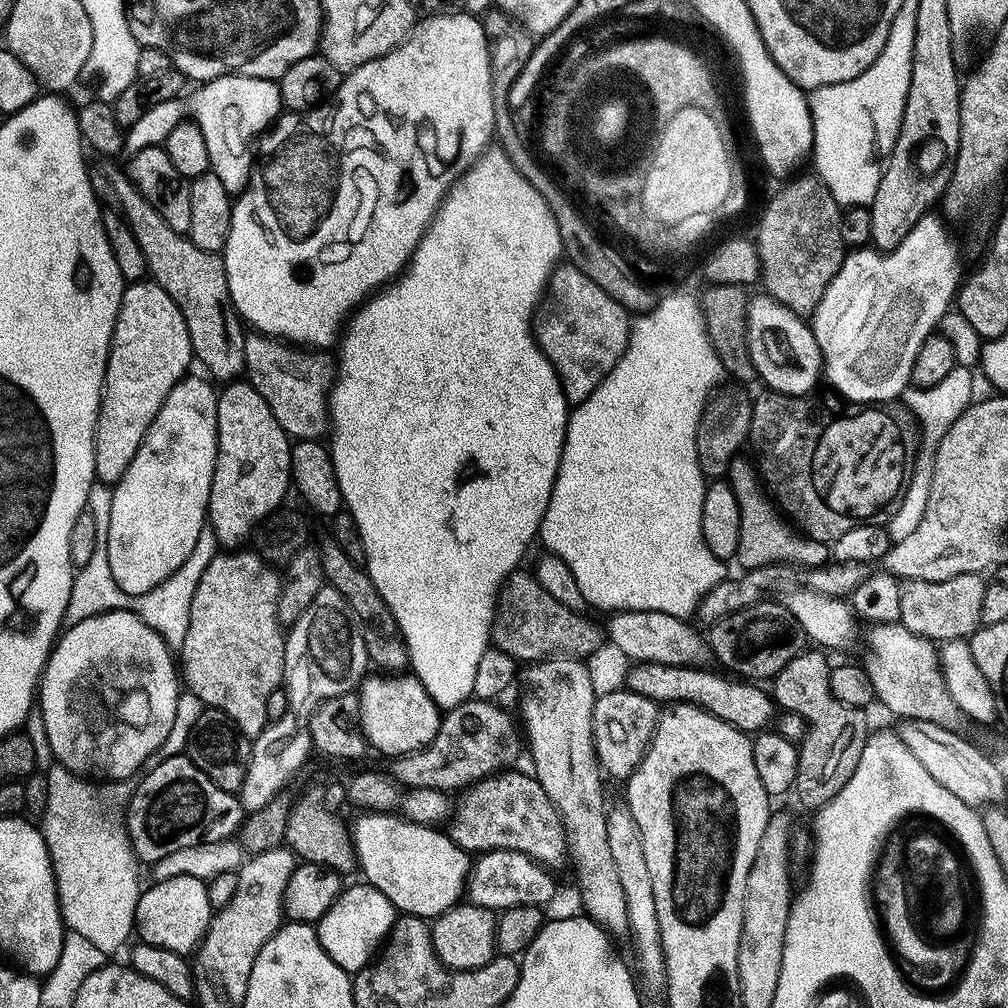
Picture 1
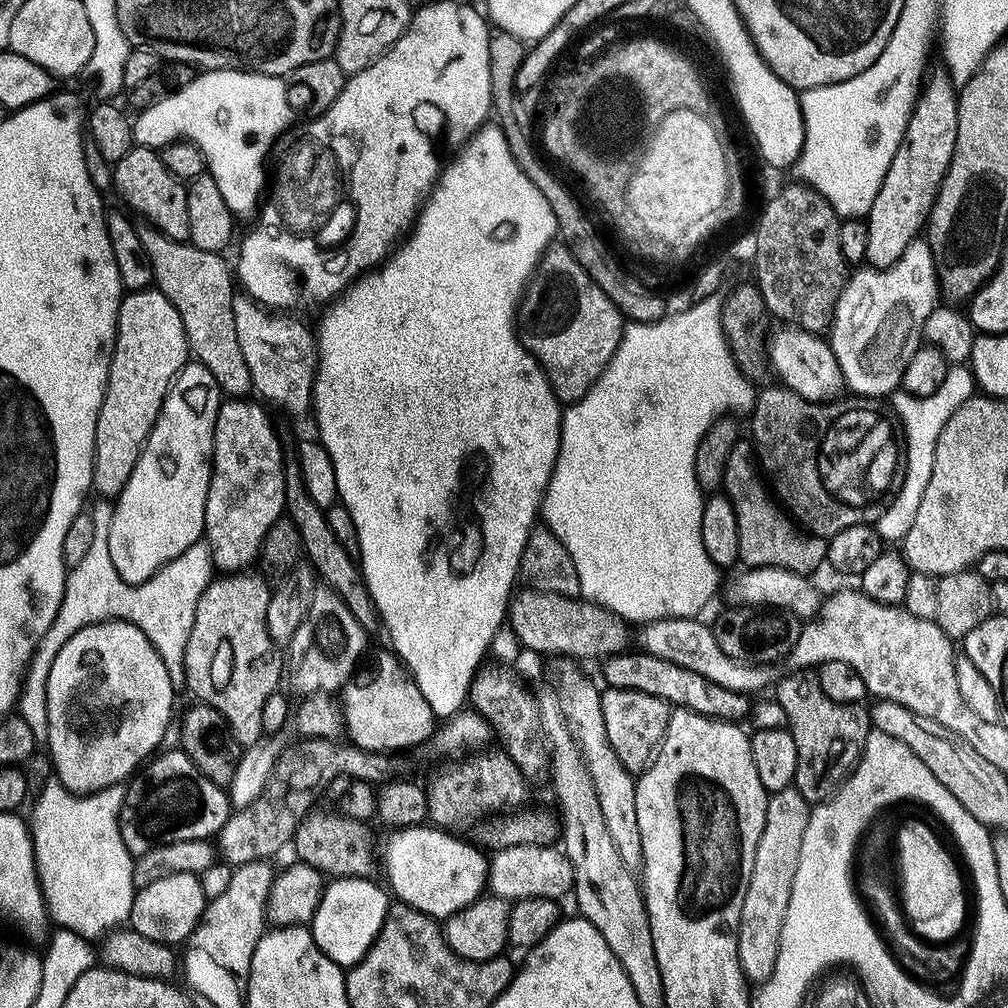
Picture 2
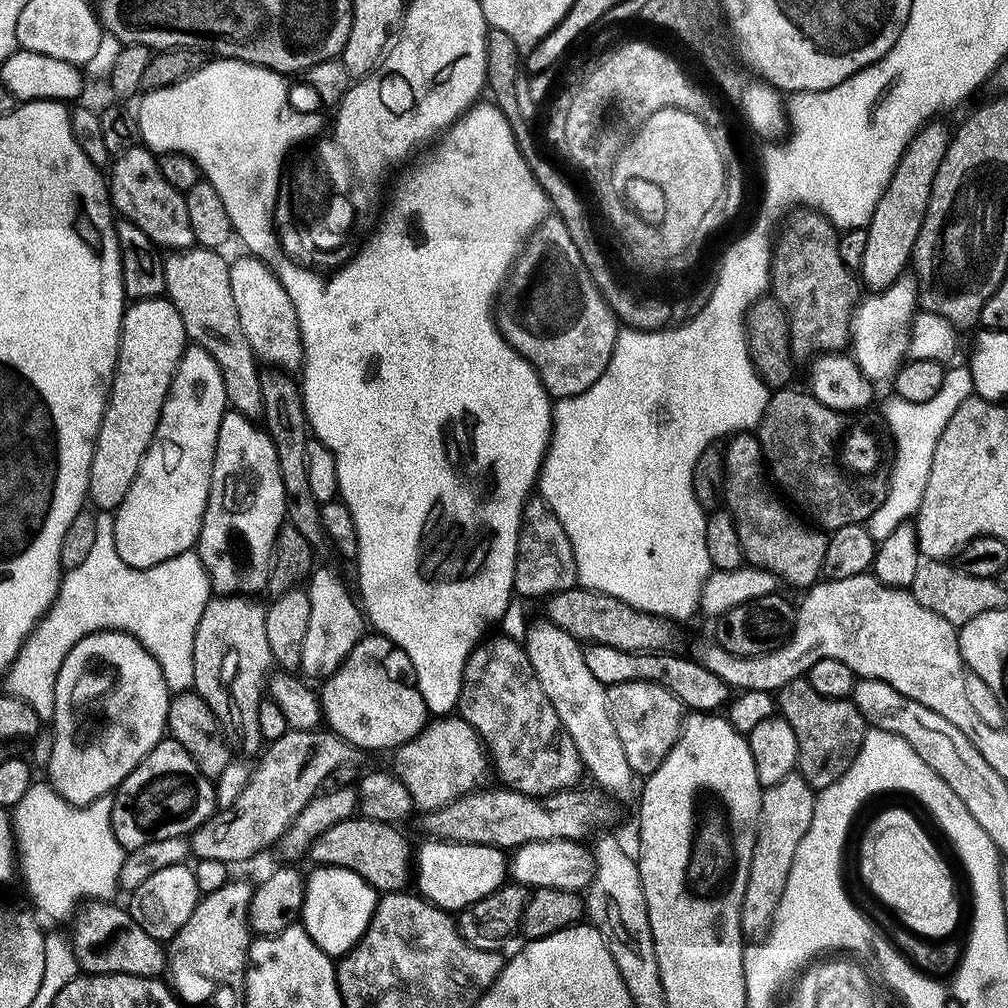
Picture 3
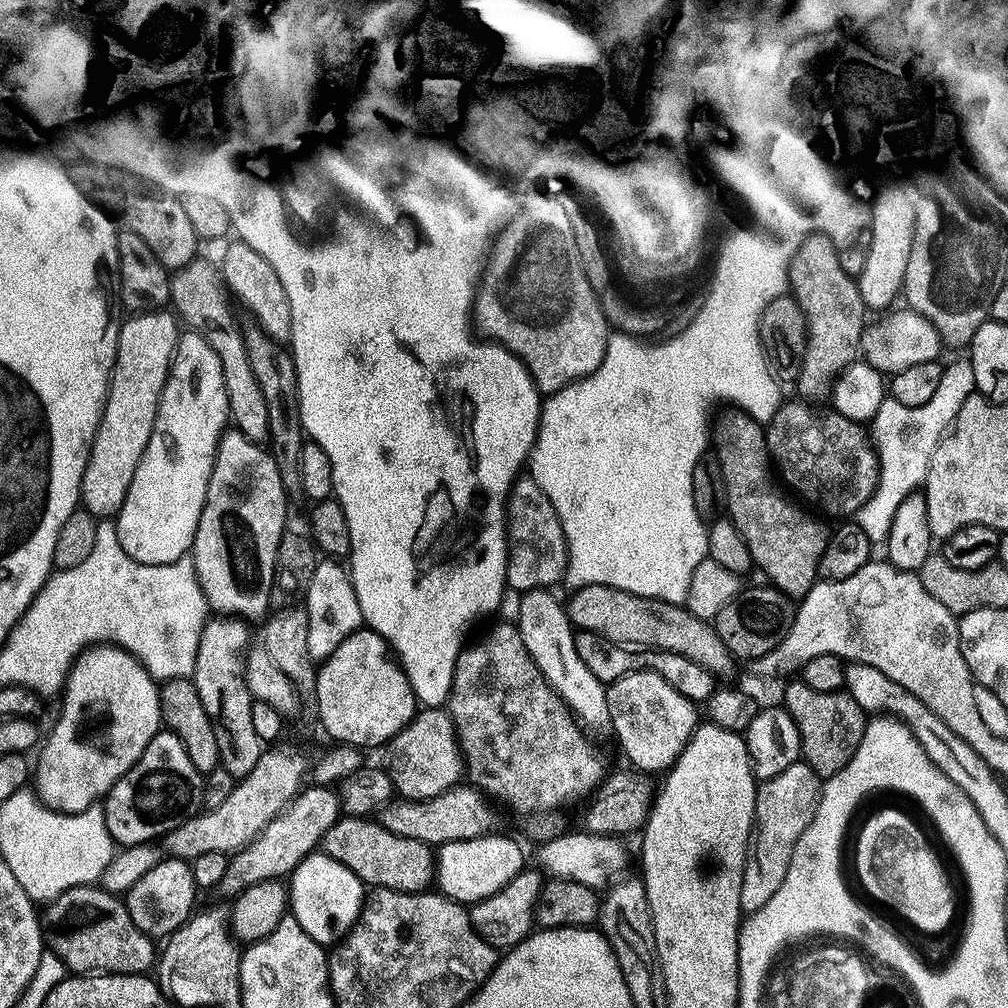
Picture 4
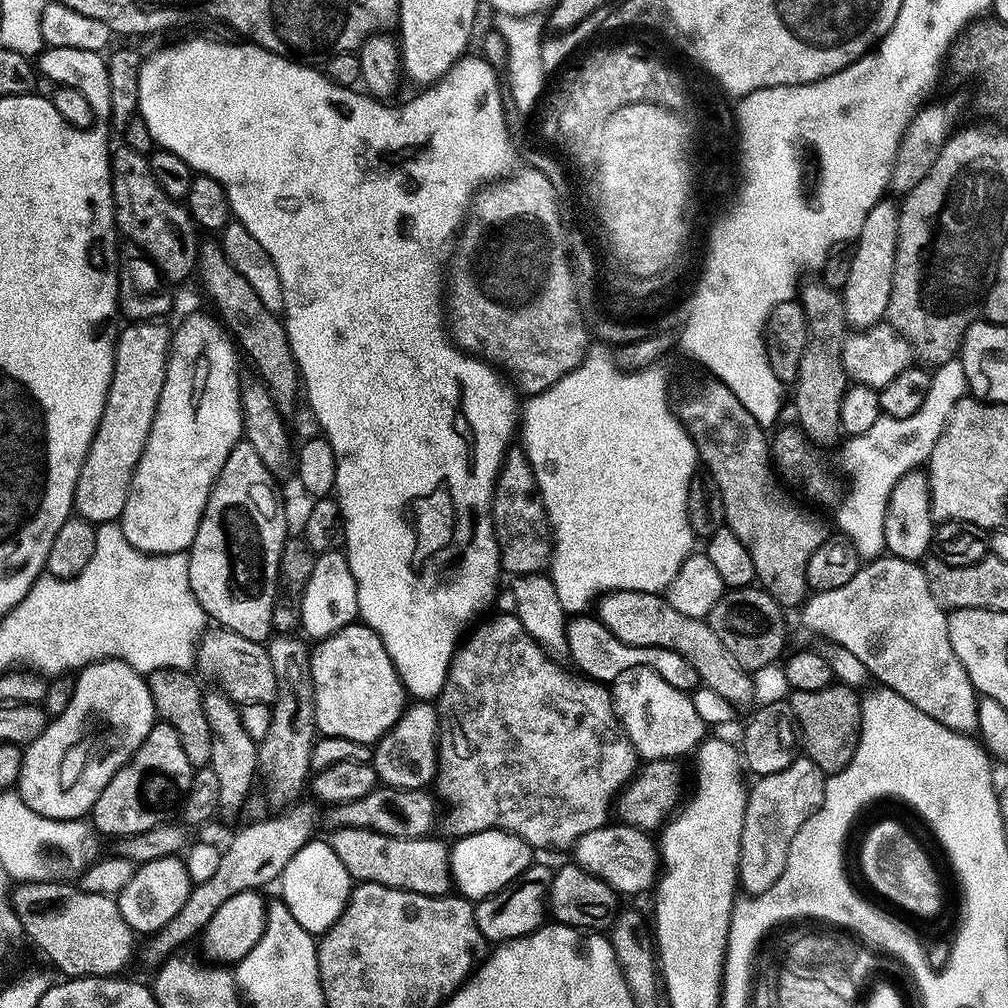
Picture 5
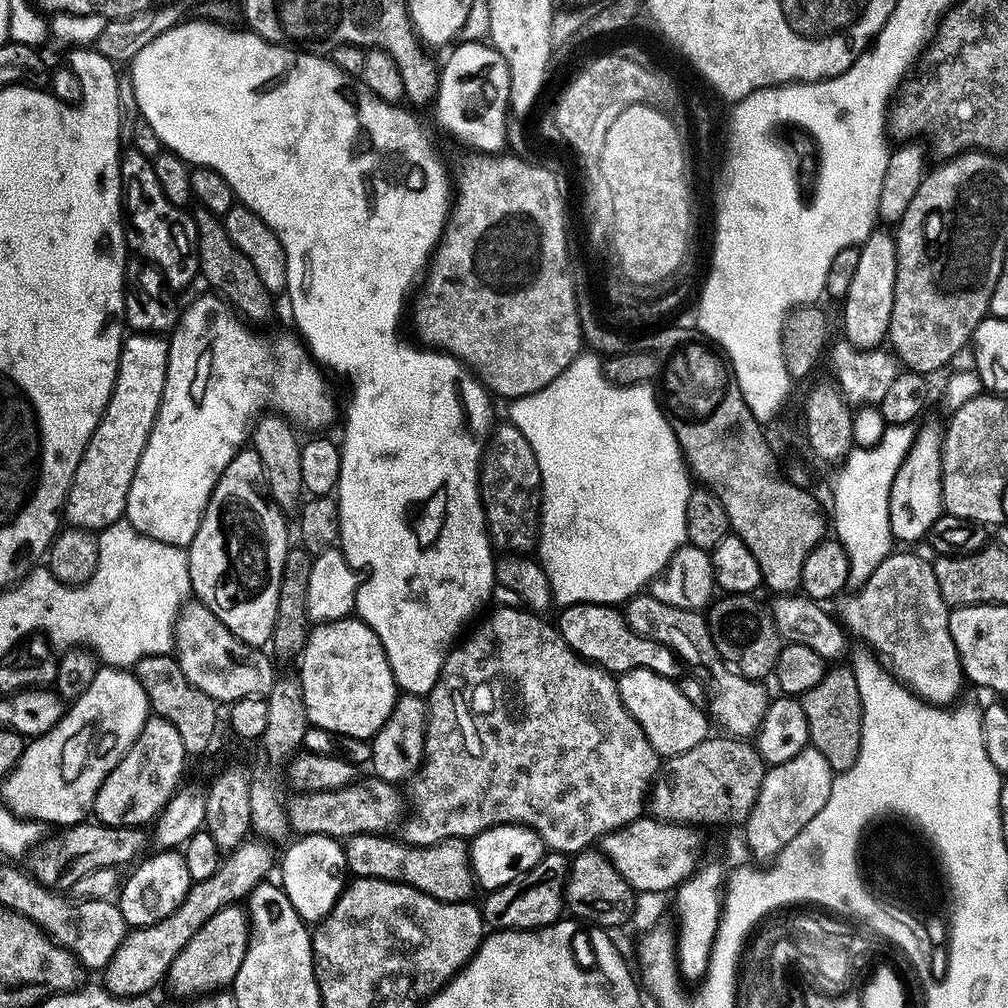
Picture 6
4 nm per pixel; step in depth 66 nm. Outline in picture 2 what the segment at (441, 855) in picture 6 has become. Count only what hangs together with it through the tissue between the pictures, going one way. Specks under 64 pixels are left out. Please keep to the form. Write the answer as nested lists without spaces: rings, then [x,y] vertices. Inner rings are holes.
[[[313,810],[300,821],[296,828],[296,835],[292,837],[290,844],[296,847],[295,859],[306,866],[314,866],[325,878],[335,877],[371,877],[372,872],[372,836],[368,833],[369,825],[362,820],[352,820],[349,816],[333,814],[327,816],[324,812]]]

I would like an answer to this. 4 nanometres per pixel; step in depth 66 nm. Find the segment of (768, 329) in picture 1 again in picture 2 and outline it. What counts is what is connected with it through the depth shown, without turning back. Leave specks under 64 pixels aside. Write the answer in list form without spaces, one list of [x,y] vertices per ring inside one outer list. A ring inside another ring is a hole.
[[[776,326],[780,328],[776,328],[772,332],[772,337],[767,337],[766,340],[766,355],[768,357],[768,363],[770,365],[771,371],[774,373],[775,379],[779,381],[783,387],[790,389],[792,392],[797,392],[802,398],[806,398],[807,400],[813,402],[832,402],[832,399],[835,398],[836,395],[839,394],[840,391],[845,391],[846,385],[844,383],[844,375],[842,374],[842,370],[838,366],[838,358],[834,358],[834,350],[832,349],[832,345],[828,343],[827,339],[823,335],[817,334],[815,332],[808,332],[805,328],[801,328],[799,326]]]

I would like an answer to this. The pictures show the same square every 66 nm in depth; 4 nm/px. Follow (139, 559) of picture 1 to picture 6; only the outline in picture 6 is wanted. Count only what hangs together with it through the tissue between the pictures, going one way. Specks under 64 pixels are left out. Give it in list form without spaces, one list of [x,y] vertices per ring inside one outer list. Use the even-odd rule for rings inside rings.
[[[215,294],[207,295],[198,297],[188,309],[185,307],[181,311],[180,320],[176,323],[176,329],[170,334],[170,339],[168,340],[168,369],[166,370],[166,386],[162,394],[162,402],[160,403],[154,426],[150,430],[150,438],[146,442],[146,450],[142,450],[142,458],[138,462],[138,470],[134,474],[134,482],[130,482],[130,494],[126,502],[126,519],[129,524],[134,526],[134,530],[138,530],[144,536],[154,538],[163,544],[174,544],[177,546],[191,544],[194,534],[200,525],[202,514],[208,505],[210,494],[220,480],[220,475],[226,470],[226,466],[236,456],[236,453],[249,443],[252,425],[265,409],[287,418],[293,425],[299,426],[301,429],[304,427],[324,430],[324,427],[332,420],[332,396],[328,393],[327,382],[324,381],[325,373],[322,371],[321,365],[312,359],[312,354],[309,352],[307,344],[300,339],[299,335],[293,334],[291,331],[289,331],[290,333],[280,332],[273,340],[263,340],[262,337],[255,336],[252,333],[255,331],[237,313],[233,312],[232,307],[225,304],[219,296]]]

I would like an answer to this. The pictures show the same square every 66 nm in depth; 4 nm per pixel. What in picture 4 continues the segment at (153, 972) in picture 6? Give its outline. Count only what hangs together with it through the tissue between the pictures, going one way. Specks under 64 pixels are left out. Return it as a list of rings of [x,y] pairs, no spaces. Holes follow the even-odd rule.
[[[305,787],[247,846],[229,859],[219,891],[225,892],[228,898],[235,898],[258,882],[287,877],[308,855],[321,847],[326,830],[330,830],[330,826],[334,826],[341,816],[340,797],[335,787]]]

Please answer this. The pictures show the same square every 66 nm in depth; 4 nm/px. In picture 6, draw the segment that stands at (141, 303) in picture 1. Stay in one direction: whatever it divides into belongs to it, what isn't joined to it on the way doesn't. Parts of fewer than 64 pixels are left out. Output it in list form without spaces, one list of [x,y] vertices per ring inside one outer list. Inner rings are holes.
[[[128,334],[120,346],[120,361],[112,393],[94,434],[78,462],[63,515],[69,525],[89,530],[109,528],[126,513],[130,482],[162,402],[168,369],[168,340],[160,334]]]

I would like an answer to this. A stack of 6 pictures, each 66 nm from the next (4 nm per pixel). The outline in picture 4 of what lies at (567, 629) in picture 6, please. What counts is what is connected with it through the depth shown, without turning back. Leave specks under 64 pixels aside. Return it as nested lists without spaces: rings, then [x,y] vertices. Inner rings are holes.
[[[579,631],[575,638],[575,650],[578,651],[578,656],[585,663],[586,668],[605,684],[612,683],[630,672],[650,671],[665,678],[666,682],[674,686],[674,690],[696,704],[707,701],[716,689],[716,678],[712,673],[706,671],[704,667],[698,666],[697,663],[690,662],[689,659],[684,659],[681,655],[674,655],[673,652],[667,652],[664,649],[623,648],[619,644],[602,639],[593,632]]]

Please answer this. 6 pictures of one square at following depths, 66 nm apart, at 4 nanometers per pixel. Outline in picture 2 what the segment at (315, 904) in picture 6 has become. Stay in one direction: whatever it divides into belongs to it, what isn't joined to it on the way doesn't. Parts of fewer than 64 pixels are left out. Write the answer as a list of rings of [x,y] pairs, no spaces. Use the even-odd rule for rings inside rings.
[[[335,877],[324,887],[310,925],[312,937],[331,961],[343,968],[357,964],[380,933],[388,913],[389,893],[367,877]]]

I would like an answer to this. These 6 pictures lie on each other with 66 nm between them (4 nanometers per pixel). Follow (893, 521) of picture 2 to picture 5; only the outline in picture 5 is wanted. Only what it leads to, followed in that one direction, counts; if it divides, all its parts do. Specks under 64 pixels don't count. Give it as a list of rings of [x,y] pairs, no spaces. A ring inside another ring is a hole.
[[[960,359],[939,365],[932,372],[930,394],[922,402],[922,410],[910,414],[910,418],[894,418],[881,414],[878,422],[866,430],[866,434],[848,436],[843,441],[840,460],[852,479],[852,489],[843,493],[836,512],[836,524],[843,535],[854,542],[861,558],[875,558],[885,551],[884,519],[888,499],[898,482],[907,472],[919,469],[934,450],[942,430],[947,426],[954,406],[965,399],[968,392],[966,370]]]

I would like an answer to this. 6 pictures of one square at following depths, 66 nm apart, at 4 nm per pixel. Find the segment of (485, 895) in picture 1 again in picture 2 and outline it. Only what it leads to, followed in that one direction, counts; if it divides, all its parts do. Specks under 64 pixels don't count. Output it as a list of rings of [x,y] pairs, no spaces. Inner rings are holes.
[[[523,844],[501,848],[491,853],[486,873],[486,884],[491,895],[515,902],[526,898],[550,898],[559,901],[573,891],[576,879],[572,864],[563,851],[556,846]]]

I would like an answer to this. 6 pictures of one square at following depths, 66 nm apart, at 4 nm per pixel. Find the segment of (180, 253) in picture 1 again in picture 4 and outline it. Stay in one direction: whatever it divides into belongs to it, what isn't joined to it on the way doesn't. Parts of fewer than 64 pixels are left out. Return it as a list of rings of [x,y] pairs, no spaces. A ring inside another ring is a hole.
[[[197,258],[191,260],[186,266],[175,269],[171,277],[171,307],[175,309],[183,323],[184,320],[188,323],[187,327],[191,331],[206,338],[206,342],[214,346],[218,360],[222,362],[222,376],[226,382],[228,398],[228,415],[235,431],[246,434],[246,438],[257,442],[267,441],[270,418],[266,412],[266,398],[262,398],[262,386],[258,386],[258,378],[254,378],[254,370],[250,367],[242,324],[236,321],[236,316],[232,313],[232,304],[228,301],[230,292],[222,279],[221,269],[217,265],[215,268],[208,260]]]

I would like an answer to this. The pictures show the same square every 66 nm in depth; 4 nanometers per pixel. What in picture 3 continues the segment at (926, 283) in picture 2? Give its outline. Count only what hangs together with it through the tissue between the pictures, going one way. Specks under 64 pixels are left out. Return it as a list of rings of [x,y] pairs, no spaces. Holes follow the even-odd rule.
[[[905,274],[889,285],[868,294],[852,310],[850,325],[850,355],[873,382],[891,381],[908,356],[908,334],[912,317],[918,311],[917,281]]]

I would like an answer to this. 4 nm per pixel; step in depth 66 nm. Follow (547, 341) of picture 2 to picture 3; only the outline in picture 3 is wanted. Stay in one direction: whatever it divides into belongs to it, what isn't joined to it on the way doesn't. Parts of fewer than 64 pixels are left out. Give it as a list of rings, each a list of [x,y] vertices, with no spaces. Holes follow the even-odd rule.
[[[555,214],[545,216],[525,240],[499,293],[494,319],[496,329],[503,334],[505,342],[530,362],[549,397],[556,400],[577,396],[598,382],[610,360],[618,331],[616,316],[603,294],[596,289],[596,281],[590,278],[578,254],[578,246],[574,246],[574,238],[570,238],[570,230],[566,230],[562,218]]]

